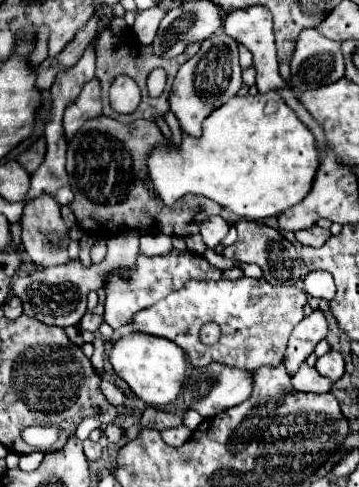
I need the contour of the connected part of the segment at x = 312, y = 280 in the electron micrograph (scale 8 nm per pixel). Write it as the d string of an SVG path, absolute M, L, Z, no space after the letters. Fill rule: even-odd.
M315 270L309 272L303 280L305 284L305 292L313 298L325 298L331 300L335 296L335 284L333 284L333 276L329 276L329 272L323 270Z

